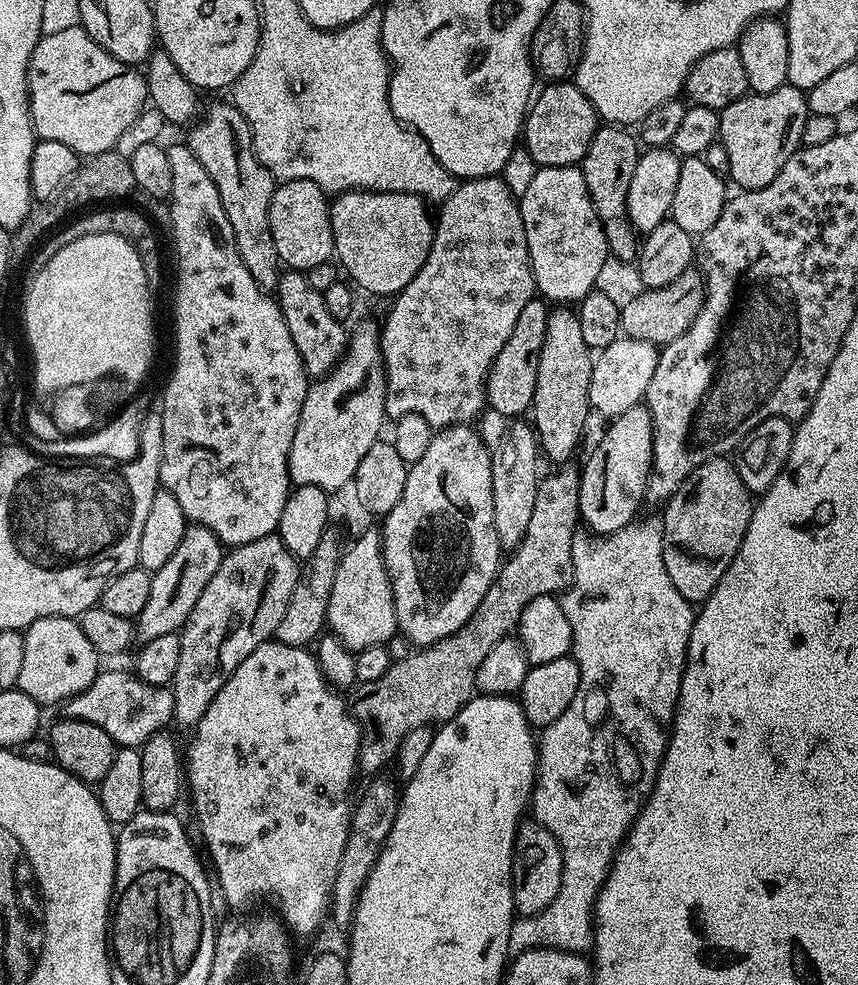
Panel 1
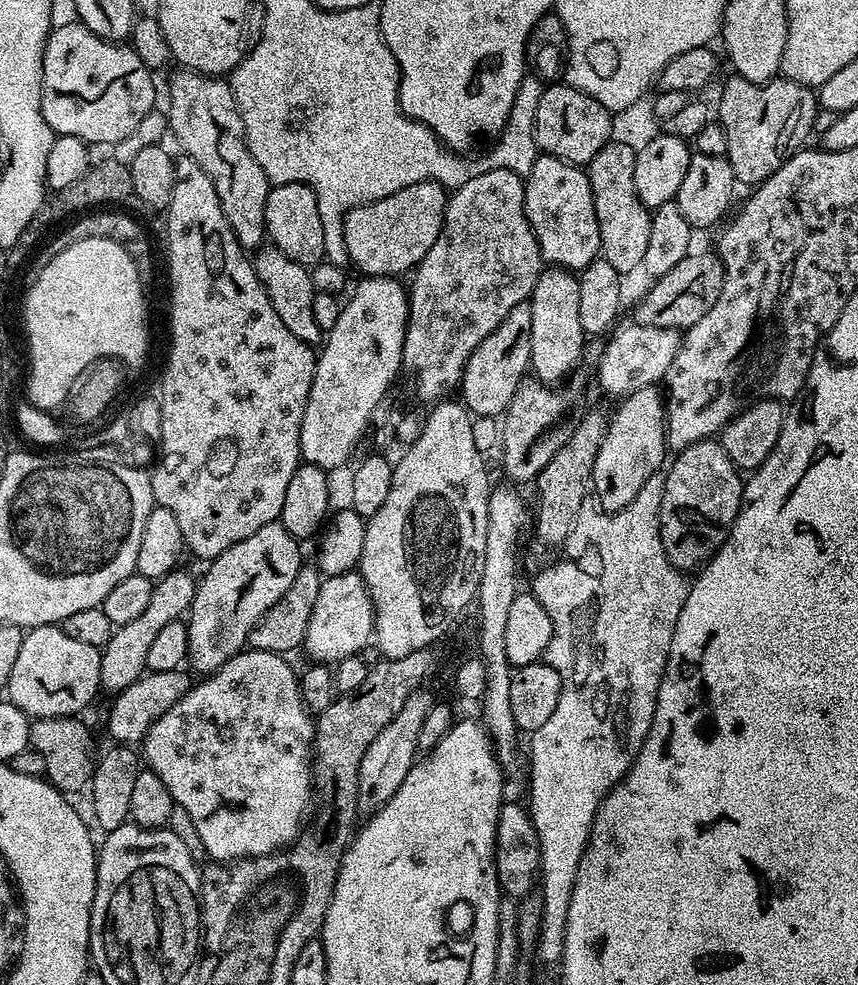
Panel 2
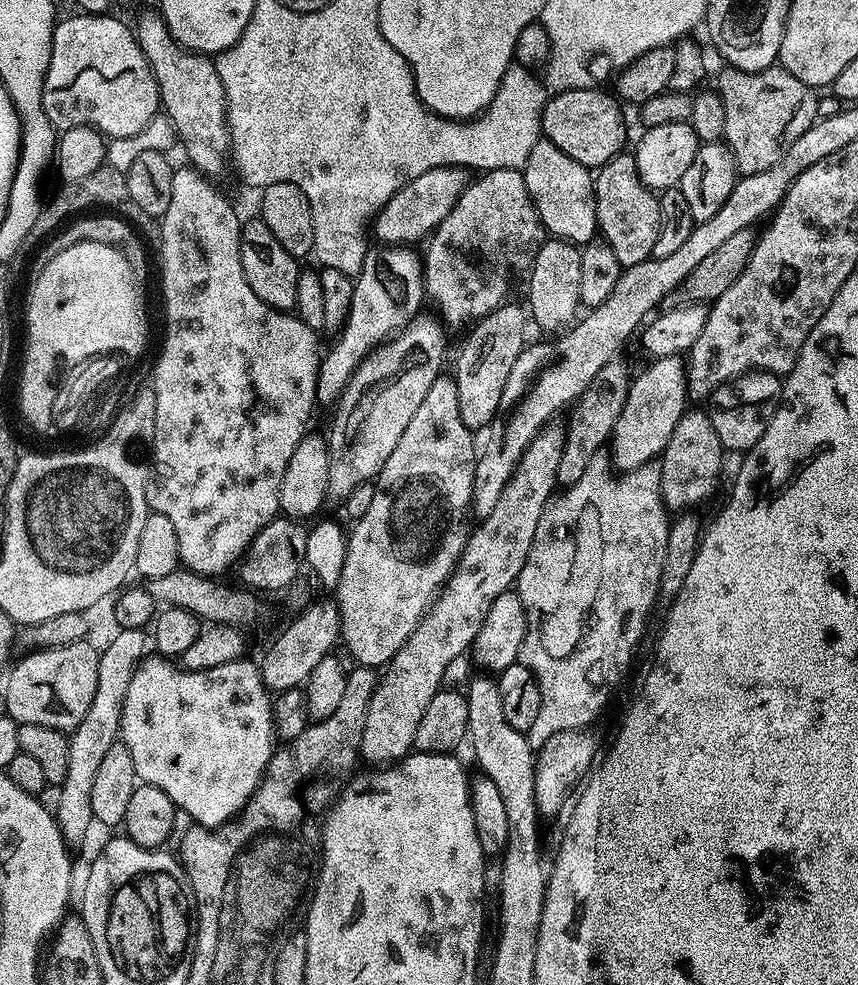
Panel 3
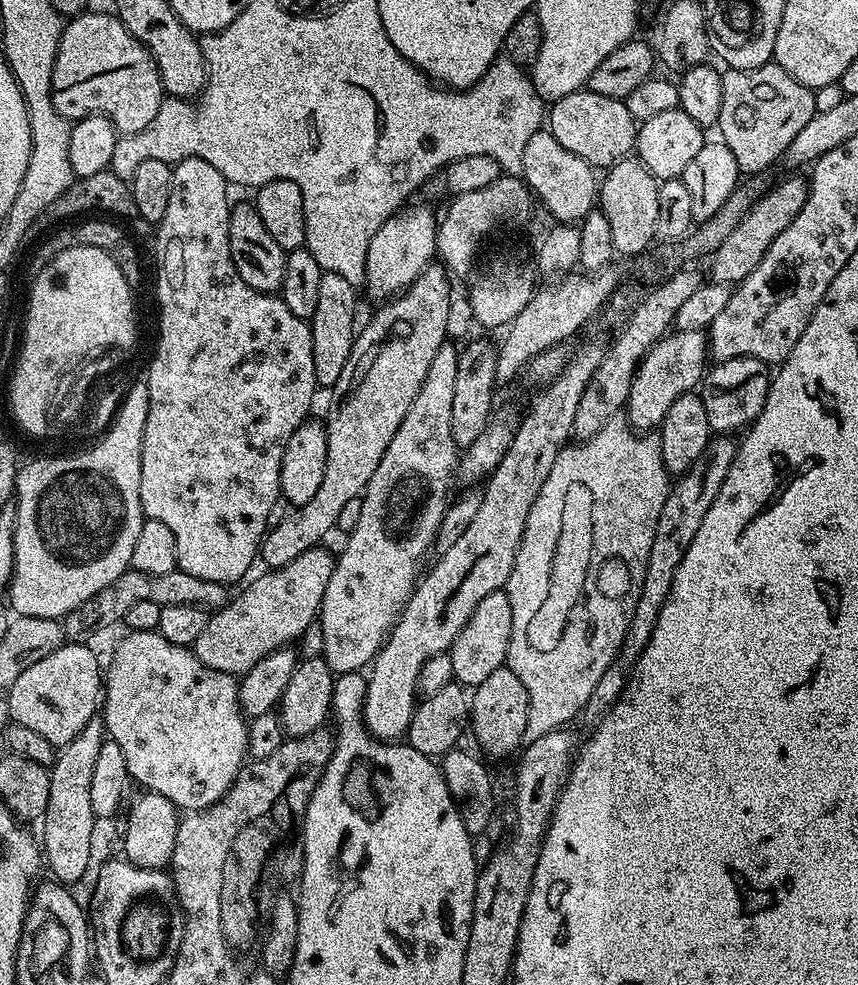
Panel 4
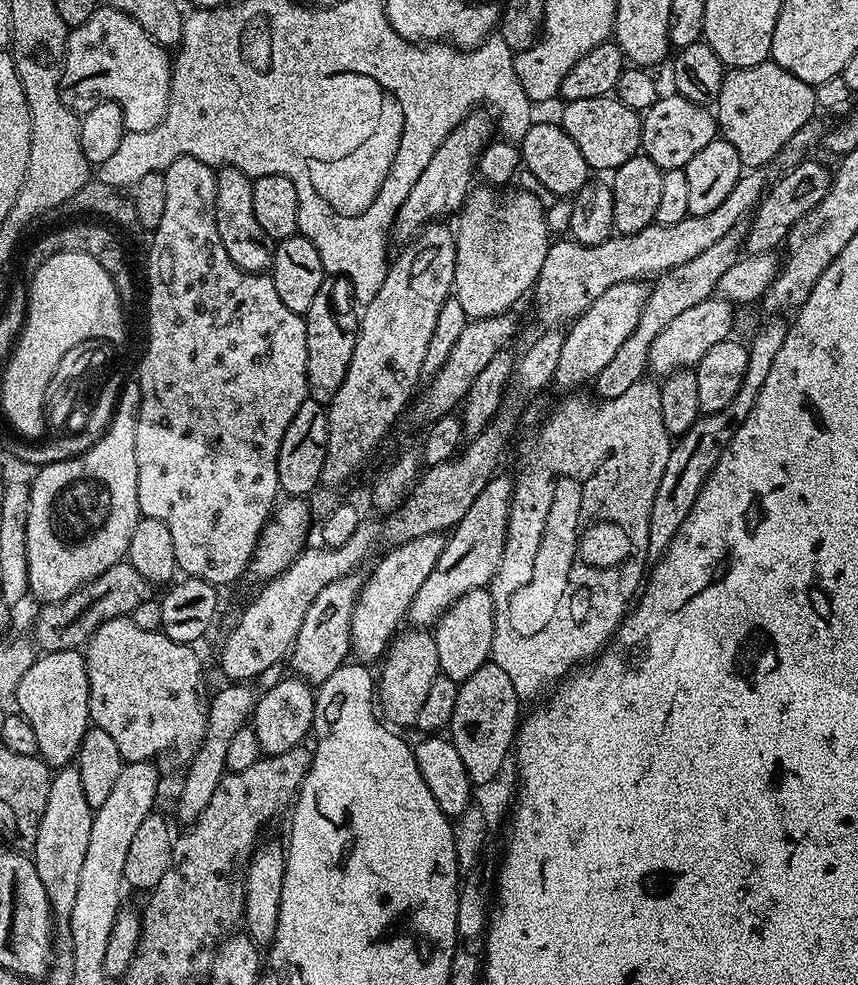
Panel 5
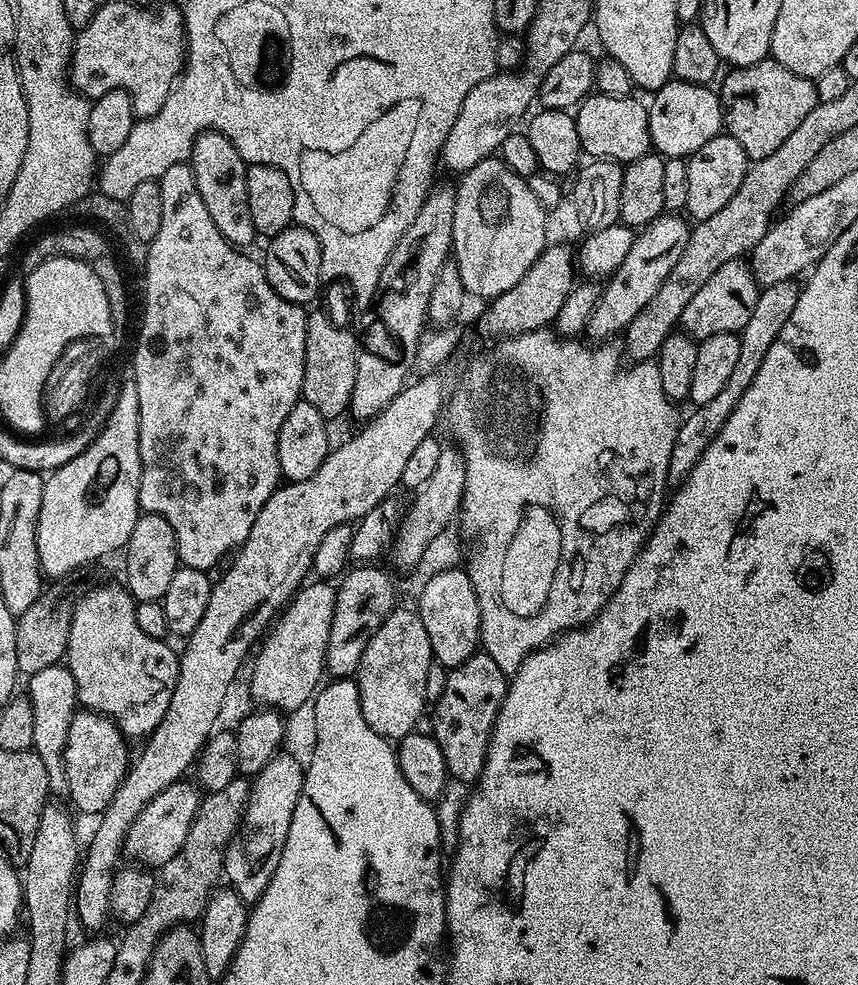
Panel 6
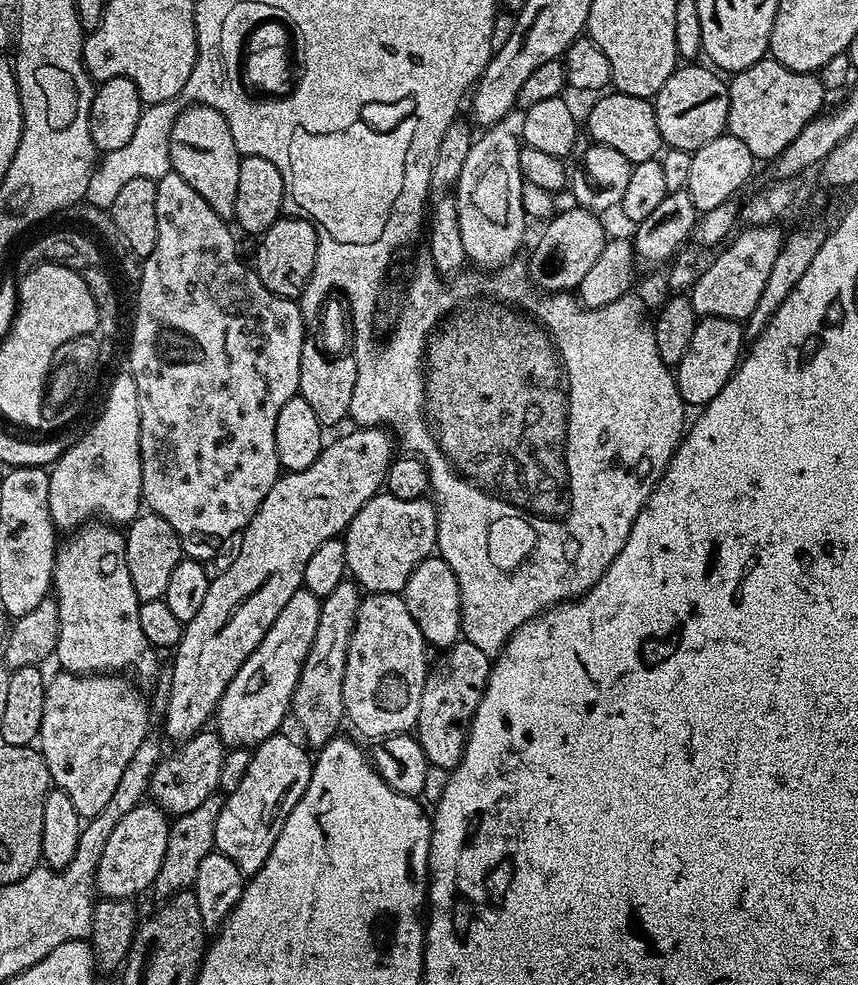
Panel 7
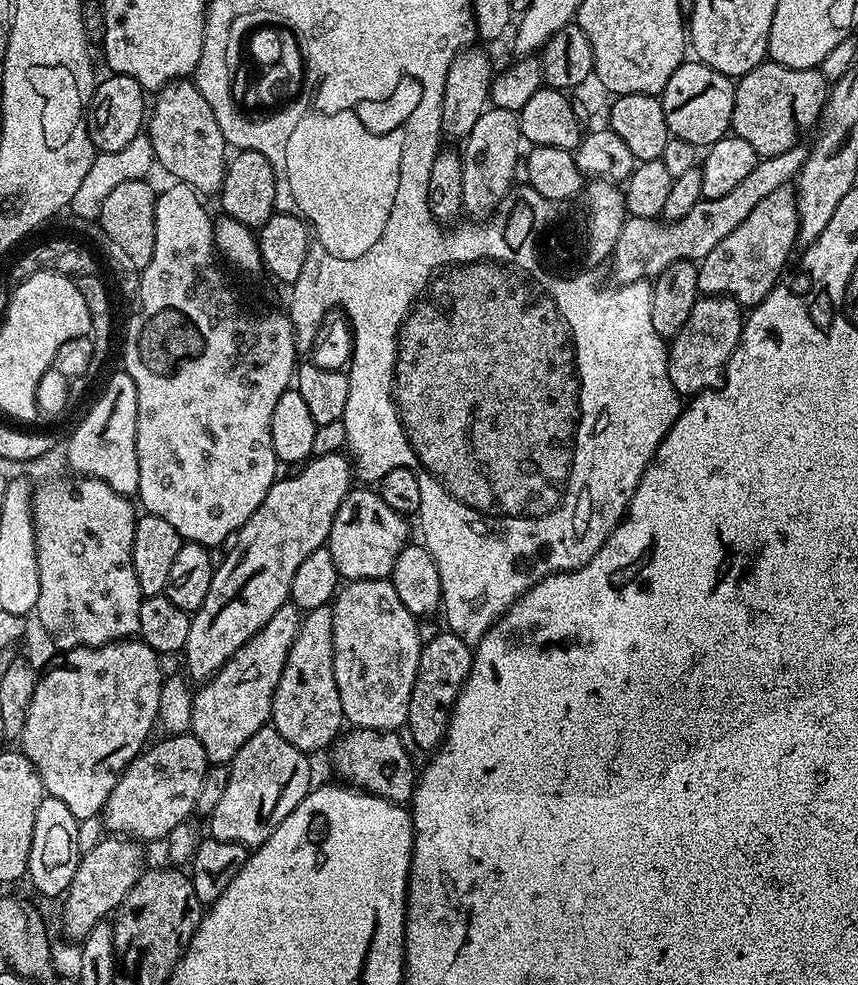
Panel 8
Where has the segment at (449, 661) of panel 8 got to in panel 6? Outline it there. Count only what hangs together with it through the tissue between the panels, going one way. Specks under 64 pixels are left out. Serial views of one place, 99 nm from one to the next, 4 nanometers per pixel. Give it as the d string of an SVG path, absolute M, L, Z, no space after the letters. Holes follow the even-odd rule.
M482 650L475 652L466 662L448 672L446 686L442 694L431 705L432 728L430 735L438 742L442 750L442 758L446 762L446 770L453 781L460 784L475 785L480 779L480 772L484 769L484 760L488 756L488 739L492 736L492 723L496 721L498 710L502 706L505 694L508 693L509 677L502 670L498 670L498 662L490 658Z

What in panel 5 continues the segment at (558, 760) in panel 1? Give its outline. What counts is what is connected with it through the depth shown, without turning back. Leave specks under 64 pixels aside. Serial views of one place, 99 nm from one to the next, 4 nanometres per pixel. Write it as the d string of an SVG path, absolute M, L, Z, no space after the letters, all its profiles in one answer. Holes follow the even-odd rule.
M651 379L639 380L634 386L630 386L630 390L626 390L626 394L618 394L618 398L613 400L587 400L584 396L576 396L580 394L565 395L568 397L549 414L548 421L541 426L540 433L536 436L536 445L529 450L520 473L514 476L512 509L508 515L508 537L500 568L490 585L494 602L494 642L490 660L491 663L502 666L502 670L506 670L506 675L510 677L510 682L514 682L514 690L520 695L521 701L528 702L534 699L543 688L551 689L581 662L603 652L604 645L612 639L616 627L624 621L641 587L642 580L641 577L640 580L636 577L636 572L643 573L650 560L650 506L654 506L654 494L658 490L658 482L662 482L662 473L666 471L666 458L670 458L670 450L674 443L673 437L669 436L662 422L662 414L658 411L657 381Z

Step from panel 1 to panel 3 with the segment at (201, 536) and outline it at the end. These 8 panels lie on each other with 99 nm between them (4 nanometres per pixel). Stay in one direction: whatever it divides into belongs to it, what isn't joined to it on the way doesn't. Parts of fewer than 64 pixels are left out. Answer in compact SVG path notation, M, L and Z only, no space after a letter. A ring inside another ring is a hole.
M121 628L115 633L117 636L109 642L100 652L98 662L98 690L94 690L94 702L90 702L90 710L86 710L86 718L78 722L78 726L72 729L68 736L68 757L66 758L66 778L58 786L60 792L56 796L56 808L54 804L54 815L56 825L60 833L64 835L69 845L75 846L88 832L88 827L93 827L92 807L90 806L90 790L94 786L94 778L102 763L102 757L106 750L118 742L120 734L120 714L126 696L126 690L130 686L130 678L134 678L136 667L140 665L150 648L150 640L142 628Z

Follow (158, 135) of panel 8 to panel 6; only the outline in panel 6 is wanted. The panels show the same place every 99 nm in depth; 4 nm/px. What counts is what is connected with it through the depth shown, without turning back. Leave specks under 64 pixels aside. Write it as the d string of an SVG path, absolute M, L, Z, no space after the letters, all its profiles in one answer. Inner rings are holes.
M209 130L197 136L190 163L198 194L202 194L202 202L210 213L210 218L214 218L214 226L218 226L218 230L222 230L222 238L226 238L236 248L247 249L247 244L258 240L258 233L254 218L250 218L250 198L246 198L246 174L249 165L245 164L242 154L234 150L230 138L226 138L223 132Z

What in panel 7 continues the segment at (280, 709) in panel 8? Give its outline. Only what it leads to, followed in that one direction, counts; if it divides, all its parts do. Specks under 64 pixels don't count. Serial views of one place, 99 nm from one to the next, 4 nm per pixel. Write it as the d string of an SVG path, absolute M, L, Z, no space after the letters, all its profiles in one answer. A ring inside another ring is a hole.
M345 578L334 594L323 597L320 605L320 625L314 634L314 642L306 654L306 662L300 667L298 686L292 695L291 719L296 719L304 736L316 750L331 742L337 735L340 723L345 723L342 682L346 674L346 650L350 646L350 634L358 614L362 592L351 579Z

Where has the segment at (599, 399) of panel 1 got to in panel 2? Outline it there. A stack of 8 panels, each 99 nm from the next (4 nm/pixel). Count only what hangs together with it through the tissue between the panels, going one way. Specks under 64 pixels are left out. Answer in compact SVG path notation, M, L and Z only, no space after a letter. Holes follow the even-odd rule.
M635 322L619 328L607 337L608 345L605 346L604 353L600 356L600 365L596 368L601 390L609 392L615 398L623 398L643 388L659 385L666 370L670 370L670 362L674 362L674 354L678 354L682 339L681 333L674 328L642 326Z

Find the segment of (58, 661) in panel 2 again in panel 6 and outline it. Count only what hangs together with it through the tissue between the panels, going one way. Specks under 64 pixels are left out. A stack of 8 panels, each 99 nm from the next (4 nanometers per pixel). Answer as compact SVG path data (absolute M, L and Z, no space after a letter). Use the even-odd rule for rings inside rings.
M63 664L46 666L46 670L38 670L33 676L27 677L26 695L34 710L34 742L31 751L42 758L42 766L48 771L48 787L53 797L68 796L68 780L64 769L64 751L66 738L70 734L70 722L76 717L78 701L74 674Z

